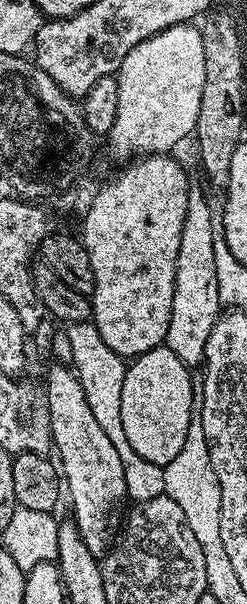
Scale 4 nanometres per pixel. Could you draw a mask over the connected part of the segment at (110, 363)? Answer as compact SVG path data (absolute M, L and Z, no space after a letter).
M92 322L71 323L65 330L67 330L66 340L70 343L69 363L72 365L72 371L84 390L84 398L88 402L88 407L92 409L92 415L96 417L96 422L100 422L104 434L108 434L112 446L116 446L116 454L120 454L120 462L124 464L127 497L137 502L156 498L157 495L165 493L163 465L140 458L140 454L136 454L124 434L120 402L127 361L116 355L108 346L108 342L104 342L104 338L100 338L100 330Z

